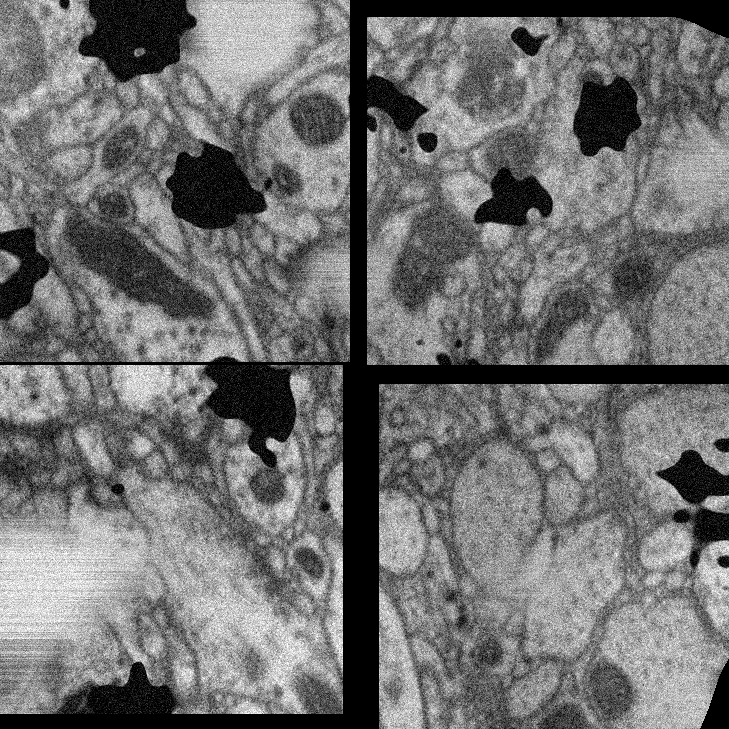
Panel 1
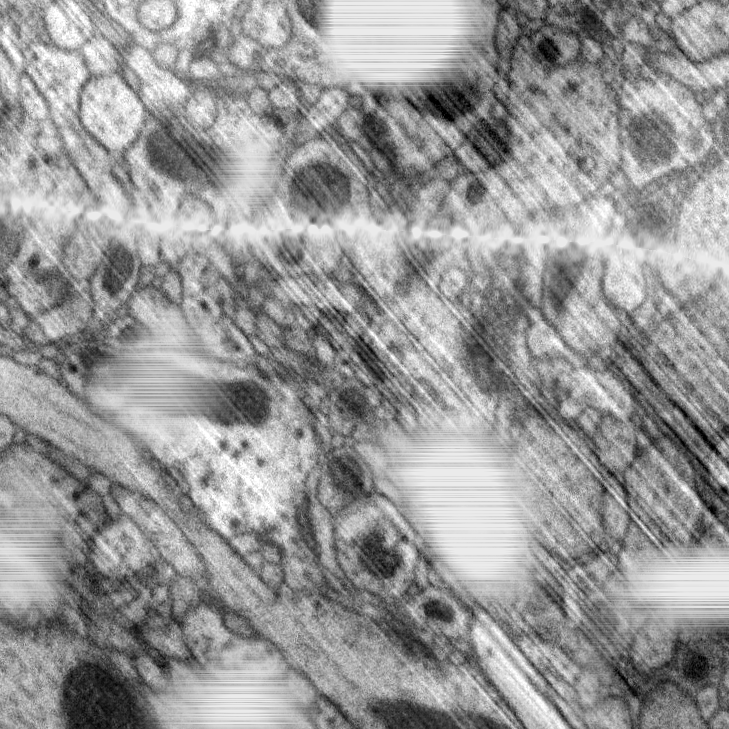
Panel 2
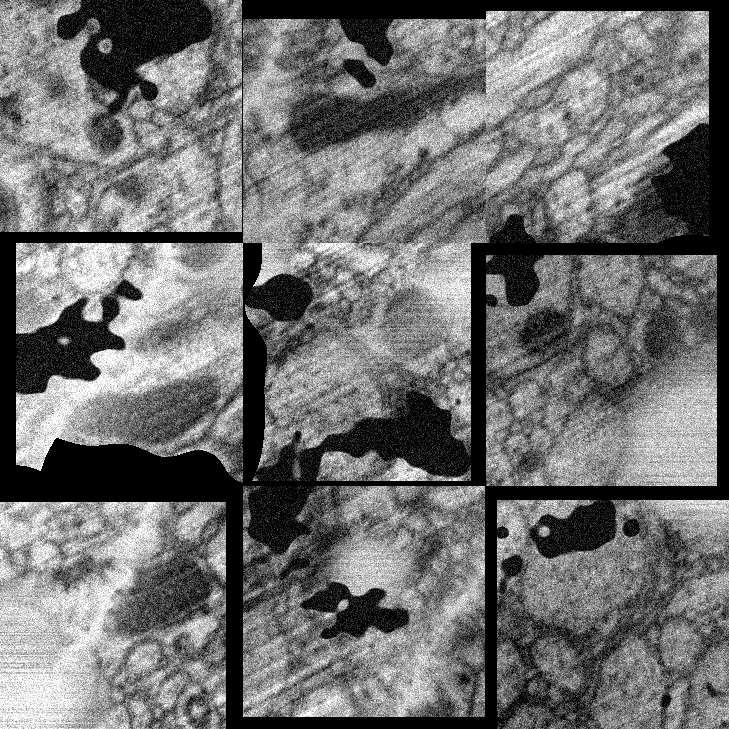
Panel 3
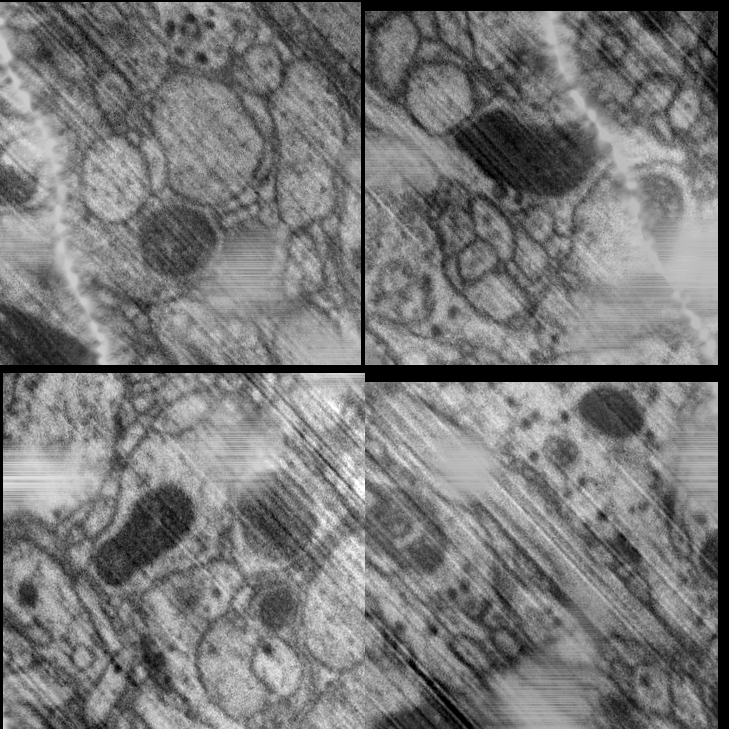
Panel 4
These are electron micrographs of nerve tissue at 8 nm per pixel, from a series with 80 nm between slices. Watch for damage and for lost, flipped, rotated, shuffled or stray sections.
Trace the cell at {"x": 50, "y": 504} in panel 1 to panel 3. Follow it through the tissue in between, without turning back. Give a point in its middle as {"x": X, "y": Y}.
{"x": 652, "y": 99}

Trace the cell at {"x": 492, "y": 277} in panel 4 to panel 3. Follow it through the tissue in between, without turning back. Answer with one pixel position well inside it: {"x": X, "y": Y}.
{"x": 426, "y": 23}

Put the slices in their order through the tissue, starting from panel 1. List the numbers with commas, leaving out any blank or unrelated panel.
1, 2, 3, 4

